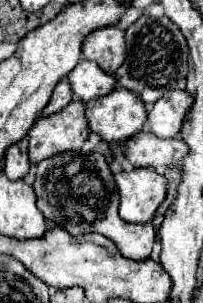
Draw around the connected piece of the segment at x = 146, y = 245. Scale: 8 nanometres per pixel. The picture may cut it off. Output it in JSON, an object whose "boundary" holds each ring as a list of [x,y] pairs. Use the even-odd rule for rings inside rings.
{"boundary":[[[60,153],[58,157],[50,157],[46,161],[40,161],[36,165],[36,183],[34,183],[34,191],[38,197],[38,209],[42,211],[42,215],[50,221],[54,221],[56,225],[66,227],[66,231],[70,235],[82,235],[82,233],[102,233],[106,237],[110,237],[120,249],[124,257],[130,257],[134,261],[144,261],[150,257],[152,247],[156,243],[156,231],[152,227],[152,223],[128,223],[124,219],[120,219],[118,215],[118,189],[116,189],[116,181],[114,175],[108,167],[108,163],[104,161],[104,157],[100,153]]]}

